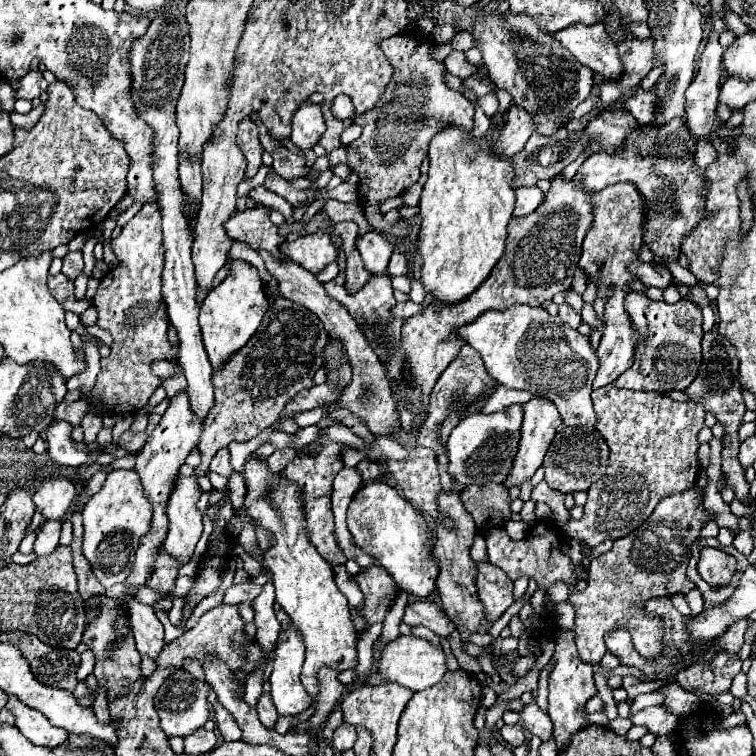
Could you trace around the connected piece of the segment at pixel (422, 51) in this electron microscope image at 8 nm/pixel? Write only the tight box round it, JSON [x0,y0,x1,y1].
[332,33,474,241]

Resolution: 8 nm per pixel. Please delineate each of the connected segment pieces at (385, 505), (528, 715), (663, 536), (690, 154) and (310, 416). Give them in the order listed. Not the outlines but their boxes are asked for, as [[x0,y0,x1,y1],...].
[[348,481,438,597],[520,703,552,741],[570,487,714,663],[574,119,708,269],[294,409,326,427]]

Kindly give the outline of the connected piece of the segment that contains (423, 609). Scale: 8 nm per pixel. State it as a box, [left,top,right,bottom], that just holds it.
[404,599,454,637]

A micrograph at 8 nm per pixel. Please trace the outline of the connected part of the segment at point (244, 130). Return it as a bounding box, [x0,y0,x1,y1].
[238,119,262,179]

